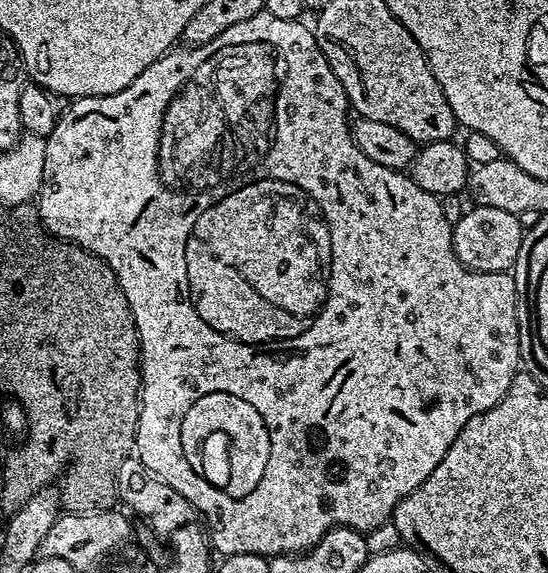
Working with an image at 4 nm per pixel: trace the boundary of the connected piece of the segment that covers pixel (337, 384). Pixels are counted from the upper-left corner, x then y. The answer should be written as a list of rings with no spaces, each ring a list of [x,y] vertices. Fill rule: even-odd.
[[[216,36],[216,37],[214,37],[214,38],[212,38],[212,39],[211,39],[211,40],[210,40],[210,41],[208,41],[208,42],[206,42],[206,43],[205,43],[205,45],[204,45],[204,46],[203,46],[203,47],[199,47],[199,48],[197,48],[197,49],[194,49],[194,50],[191,50],[191,51],[189,51],[189,50],[186,50],[186,51],[187,51],[187,52],[186,52],[186,51],[178,51],[178,50],[179,50],[179,49],[171,49],[171,50],[169,50],[169,51],[167,51],[167,52],[166,52],[166,54],[165,54],[165,55],[161,55],[161,57],[160,57],[160,58],[158,58],[158,59],[157,59],[157,60],[156,60],[156,61],[152,61],[152,65],[148,65],[148,69],[144,69],[144,73],[140,73],[140,77],[136,77],[136,81],[132,81],[132,85],[128,85],[128,86],[127,86],[127,87],[126,87],[126,88],[124,88],[124,90],[123,90],[123,91],[121,91],[121,92],[120,92],[120,93],[112,93],[112,94],[111,94],[111,95],[93,95],[93,96],[92,96],[92,97],[84,97],[84,98],[83,98],[83,99],[79,99],[79,100],[77,100],[77,102],[75,102],[75,103],[74,103],[74,104],[73,104],[73,105],[70,105],[70,108],[68,108],[68,109],[67,109],[67,111],[64,111],[64,113],[62,113],[62,114],[59,114],[59,116],[58,116],[58,118],[57,118],[57,119],[55,119],[55,121],[54,121],[54,134],[53,134],[53,135],[47,135],[47,136],[45,136],[45,141],[46,141],[46,152],[45,152],[45,153],[44,153],[44,177],[43,177],[43,178],[42,178],[42,189],[41,189],[41,191],[39,191],[39,192],[38,192],[38,194],[37,194],[37,196],[36,196],[36,206],[37,206],[37,209],[38,209],[38,215],[39,215],[39,216],[40,216],[40,217],[41,217],[41,218],[42,218],[42,225],[43,225],[43,227],[45,227],[45,228],[46,228],[46,230],[47,230],[47,231],[49,231],[49,232],[50,232],[50,234],[51,234],[51,235],[57,235],[57,236],[58,236],[58,238],[59,238],[59,239],[64,239],[64,240],[67,240],[67,241],[73,241],[73,242],[75,242],[75,243],[77,243],[77,244],[78,244],[78,246],[80,246],[80,247],[84,247],[84,248],[86,248],[86,250],[87,250],[87,251],[91,251],[91,252],[92,252],[92,253],[93,253],[93,255],[99,255],[99,257],[101,257],[101,259],[102,259],[102,260],[103,260],[103,261],[104,261],[104,262],[106,262],[106,263],[107,263],[107,264],[108,264],[108,265],[109,265],[109,267],[111,267],[111,269],[112,269],[112,270],[114,270],[114,272],[115,272],[115,273],[116,273],[116,277],[117,277],[117,278],[118,278],[118,284],[120,284],[120,285],[121,285],[121,286],[122,286],[122,292],[123,292],[123,293],[124,293],[124,297],[125,297],[125,298],[126,298],[126,300],[127,300],[127,301],[128,301],[128,305],[129,305],[129,306],[130,306],[130,308],[131,308],[131,309],[132,309],[132,313],[133,313],[133,314],[134,314],[134,320],[135,320],[135,321],[136,321],[136,329],[137,329],[137,330],[138,330],[138,341],[139,341],[139,344],[140,344],[140,346],[141,346],[141,349],[142,349],[142,357],[141,357],[141,360],[140,360],[140,370],[141,370],[141,372],[142,372],[142,408],[140,408],[140,409],[139,409],[139,410],[138,410],[138,441],[137,441],[137,444],[136,444],[136,455],[137,455],[137,458],[138,458],[138,459],[139,459],[139,460],[140,460],[140,463],[141,463],[141,466],[142,466],[142,467],[143,467],[143,468],[145,468],[145,470],[146,470],[146,471],[147,471],[147,472],[149,472],[149,474],[150,474],[150,475],[151,475],[151,476],[154,476],[154,477],[157,477],[157,478],[159,478],[159,479],[161,479],[161,480],[162,480],[162,481],[163,481],[163,482],[165,482],[165,483],[167,483],[167,484],[168,484],[168,485],[169,485],[169,486],[171,486],[171,487],[172,487],[172,489],[174,489],[174,490],[175,490],[175,491],[176,491],[176,493],[180,493],[180,494],[182,494],[182,495],[183,495],[183,496],[184,496],[184,497],[185,497],[185,498],[186,498],[186,499],[187,499],[187,501],[188,501],[188,502],[190,502],[190,503],[191,503],[191,504],[192,504],[192,505],[193,505],[193,507],[194,507],[194,508],[195,508],[195,510],[196,510],[196,511],[197,511],[197,512],[198,512],[198,514],[199,514],[199,516],[201,516],[201,518],[202,518],[202,519],[203,519],[203,520],[204,520],[204,523],[205,523],[205,526],[206,526],[206,527],[207,527],[207,528],[208,528],[208,538],[209,538],[209,542],[210,542],[210,543],[211,543],[211,544],[212,544],[212,547],[213,547],[213,550],[214,550],[214,551],[215,551],[215,552],[217,552],[217,554],[218,554],[218,551],[219,551],[219,553],[220,553],[220,554],[219,554],[219,556],[222,556],[222,557],[225,557],[225,556],[228,556],[228,555],[239,555],[239,554],[240,554],[240,553],[252,553],[252,554],[253,554],[253,555],[264,555],[264,556],[267,556],[267,557],[273,557],[273,556],[275,556],[275,555],[293,555],[293,554],[295,554],[295,553],[301,553],[301,552],[304,552],[304,551],[308,551],[308,550],[310,550],[310,548],[312,548],[312,547],[315,547],[315,545],[316,545],[316,544],[318,544],[318,543],[319,543],[319,541],[320,541],[320,540],[321,540],[321,539],[322,539],[322,538],[323,538],[323,537],[324,537],[324,536],[325,536],[325,535],[326,535],[326,534],[328,534],[328,533],[329,533],[329,532],[330,532],[330,531],[331,531],[331,530],[332,530],[332,528],[333,528],[333,527],[351,527],[351,528],[352,528],[352,529],[356,529],[356,530],[357,530],[357,531],[360,531],[360,532],[363,532],[363,533],[369,533],[369,532],[371,532],[371,531],[375,531],[375,530],[376,530],[376,528],[378,528],[378,526],[380,526],[380,524],[382,524],[382,523],[384,523],[384,522],[387,522],[387,520],[389,520],[389,519],[390,519],[390,518],[391,518],[391,516],[393,516],[393,513],[394,513],[394,510],[395,510],[395,509],[396,509],[396,505],[397,505],[397,504],[398,504],[398,502],[400,502],[400,501],[401,501],[401,500],[402,500],[402,499],[403,499],[403,498],[404,498],[404,497],[408,497],[408,493],[412,493],[412,492],[413,492],[413,491],[415,491],[415,489],[417,489],[417,488],[418,488],[418,487],[419,487],[419,485],[421,485],[421,483],[423,483],[423,481],[425,481],[425,480],[426,480],[426,478],[427,478],[427,477],[428,477],[428,476],[430,476],[430,474],[431,474],[431,473],[432,473],[432,469],[436,469],[436,465],[440,465],[440,461],[441,461],[441,460],[442,460],[442,458],[443,458],[443,457],[444,457],[444,453],[448,453],[448,449],[449,449],[449,448],[450,448],[450,446],[451,446],[451,445],[452,445],[452,441],[456,441],[456,437],[457,437],[457,436],[458,436],[458,434],[459,434],[459,433],[460,433],[460,429],[464,429],[464,425],[468,425],[468,421],[472,421],[472,417],[476,417],[476,416],[477,416],[477,415],[479,415],[479,414],[480,414],[480,413],[484,413],[484,412],[485,412],[485,411],[487,411],[487,410],[488,410],[488,409],[492,409],[492,408],[493,408],[493,407],[494,407],[494,406],[496,406],[496,405],[497,405],[497,403],[498,403],[498,402],[499,402],[499,401],[501,401],[501,399],[502,399],[502,398],[503,398],[503,397],[504,397],[504,393],[508,393],[508,389],[509,389],[509,388],[510,388],[510,386],[511,386],[511,385],[512,385],[512,381],[513,381],[513,380],[514,380],[514,376],[515,376],[515,375],[517,375],[517,374],[519,374],[519,371],[520,371],[520,367],[518,367],[518,358],[520,358],[520,357],[521,357],[521,355],[524,355],[524,348],[523,348],[523,347],[522,347],[522,346],[521,346],[521,345],[520,345],[520,333],[519,333],[519,332],[518,332],[518,294],[517,294],[517,293],[516,293],[516,285],[515,285],[515,284],[514,284],[514,276],[513,276],[513,274],[511,274],[511,272],[510,272],[510,271],[473,271],[473,269],[471,269],[471,267],[465,267],[465,266],[464,266],[464,265],[463,265],[463,264],[462,264],[462,262],[461,262],[461,261],[460,261],[460,257],[459,257],[459,256],[458,256],[458,254],[457,254],[457,253],[456,253],[456,252],[455,252],[455,251],[454,251],[454,228],[453,228],[453,226],[452,226],[452,219],[449,219],[449,217],[448,217],[448,216],[446,216],[446,211],[445,211],[445,209],[444,209],[444,208],[442,208],[442,203],[443,203],[443,200],[442,200],[442,199],[441,199],[441,198],[439,198],[439,196],[436,196],[436,195],[433,195],[433,194],[432,194],[432,193],[428,193],[428,192],[427,192],[427,191],[425,191],[425,190],[424,190],[424,189],[420,189],[420,185],[416,185],[416,181],[412,181],[412,180],[411,180],[411,179],[410,179],[410,176],[409,176],[409,174],[406,174],[406,173],[403,173],[403,172],[401,172],[401,171],[393,171],[393,170],[392,170],[392,169],[388,169],[388,168],[387,168],[387,167],[385,167],[385,166],[384,166],[384,165],[376,165],[376,161],[372,161],[372,160],[371,160],[371,159],[369,159],[369,158],[368,158],[368,157],[364,157],[364,153],[363,153],[363,152],[362,152],[362,150],[360,150],[360,148],[358,148],[358,146],[357,146],[357,145],[356,145],[356,141],[355,141],[355,140],[354,140],[354,132],[353,132],[353,130],[352,130],[352,127],[351,127],[351,124],[350,124],[350,123],[349,123],[349,122],[348,122],[348,123],[347,123],[347,124],[346,124],[346,111],[347,111],[347,112],[348,112],[348,100],[347,100],[347,98],[346,98],[346,94],[345,94],[345,93],[344,93],[344,89],[343,89],[343,88],[342,88],[342,86],[341,86],[341,85],[340,85],[340,81],[339,81],[339,80],[338,80],[338,78],[337,78],[337,77],[336,77],[336,73],[332,73],[332,69],[331,69],[331,68],[330,68],[330,66],[329,66],[329,65],[327,65],[327,64],[326,64],[326,63],[325,63],[325,64],[318,64],[318,67],[322,67],[322,71],[326,71],[326,75],[302,75],[302,71],[298,71],[298,75],[295,75],[295,76],[294,76],[294,77],[292,77],[292,65],[291,65],[291,63],[290,63],[290,59],[286,59],[286,47],[278,47],[278,43],[270,43],[270,39],[242,39],[242,43],[226,43],[226,42],[221,42],[221,43],[220,43],[220,42],[218,42],[218,36]],[[289,91],[290,91],[290,92],[292,92],[292,99],[286,99],[286,94],[288,94],[288,93],[289,93]],[[250,172],[251,172],[251,173],[252,173],[252,174],[253,174],[253,175],[251,175],[251,176],[252,176],[252,177],[253,177],[253,178],[256,178],[256,179],[272,179],[272,180],[280,180],[280,181],[281,181],[281,182],[284,182],[284,183],[288,183],[288,184],[294,184],[294,185],[296,185],[296,186],[297,186],[297,187],[298,187],[298,188],[296,188],[296,190],[295,190],[295,191],[294,191],[294,195],[298,195],[298,203],[290,203],[290,199],[294,199],[294,195],[286,195],[286,207],[282,207],[282,215],[286,215],[286,219],[290,219],[290,227],[302,227],[302,231],[306,231],[306,223],[302,223],[302,207],[311,207],[311,205],[313,205],[313,204],[314,204],[314,203],[315,203],[315,204],[316,204],[316,205],[321,205],[321,207],[326,207],[326,215],[330,215],[330,227],[333,227],[333,235],[328,235],[328,236],[327,236],[327,235],[322,235],[322,239],[302,239],[302,245],[326,245],[326,271],[320,271],[320,269],[314,269],[314,271],[312,271],[312,269],[310,269],[310,265],[308,265],[308,269],[306,269],[306,271],[308,271],[308,273],[302,273],[302,275],[300,275],[300,273],[298,273],[298,275],[288,275],[288,273],[284,273],[284,272],[282,272],[282,271],[278,271],[278,266],[279,266],[279,265],[280,265],[280,264],[278,264],[278,259],[274,259],[274,299],[273,299],[273,301],[272,301],[272,302],[273,302],[273,303],[276,303],[276,304],[279,304],[279,305],[280,305],[280,306],[281,306],[281,308],[283,308],[283,309],[284,309],[284,310],[285,310],[285,311],[287,311],[287,312],[288,312],[288,313],[293,313],[293,312],[295,312],[295,311],[299,311],[299,312],[305,312],[305,313],[306,313],[306,314],[308,314],[308,315],[309,315],[309,316],[313,316],[313,315],[314,315],[314,314],[315,314],[315,312],[317,312],[317,311],[318,311],[318,310],[319,310],[319,308],[320,308],[320,310],[319,310],[319,311],[318,311],[318,312],[320,312],[320,313],[319,313],[319,315],[318,315],[318,316],[316,316],[316,314],[315,314],[315,315],[314,315],[314,316],[313,316],[313,318],[311,318],[311,320],[310,320],[310,325],[309,325],[309,327],[307,327],[307,328],[306,328],[306,330],[305,330],[305,331],[302,331],[302,332],[300,332],[300,333],[299,333],[299,337],[300,337],[300,338],[301,338],[301,339],[304,339],[304,347],[300,347],[300,345],[296,345],[296,347],[292,347],[292,345],[278,345],[278,346],[275,346],[275,347],[274,347],[274,348],[273,348],[273,349],[272,349],[272,359],[270,359],[270,357],[266,357],[266,359],[262,359],[262,361],[256,361],[256,363],[254,363],[254,365],[252,365],[252,367],[232,367],[232,363],[230,363],[230,361],[226,361],[226,359],[230,359],[230,355],[222,355],[222,353],[216,353],[216,355],[214,355],[214,357],[212,357],[212,355],[196,355],[196,347],[184,347],[184,339],[180,339],[180,331],[170,331],[170,329],[168,329],[168,323],[164,323],[164,307],[162,307],[162,275],[166,275],[166,257],[185,257],[185,268],[186,268],[186,269],[188,269],[188,283],[189,283],[189,291],[190,291],[190,292],[191,292],[191,291],[192,291],[192,290],[193,290],[193,289],[194,289],[194,287],[202,287],[202,291],[206,291],[206,295],[202,295],[202,299],[198,299],[198,295],[190,295],[190,302],[191,302],[191,303],[192,303],[192,305],[193,305],[193,307],[194,307],[194,308],[195,308],[195,309],[196,309],[196,311],[197,311],[197,312],[198,312],[198,314],[200,314],[200,317],[201,317],[201,319],[202,319],[202,320],[203,320],[203,321],[205,321],[205,323],[206,323],[206,324],[208,324],[208,325],[210,325],[210,326],[212,326],[212,327],[213,327],[213,328],[214,328],[214,321],[212,321],[212,319],[214,319],[214,317],[216,317],[216,315],[220,315],[220,309],[218,309],[218,307],[220,307],[220,301],[218,301],[218,297],[220,297],[220,299],[222,299],[222,297],[224,297],[224,295],[222,295],[222,293],[224,293],[224,289],[226,289],[226,303],[224,303],[224,307],[230,307],[230,311],[232,311],[232,313],[234,313],[234,311],[238,311],[238,295],[242,295],[242,287],[248,287],[248,286],[249,286],[249,285],[250,285],[250,284],[249,284],[249,283],[248,283],[248,281],[247,281],[247,279],[246,279],[246,278],[245,278],[245,277],[243,277],[243,275],[242,275],[242,274],[241,274],[241,273],[239,273],[239,271],[238,271],[238,270],[236,270],[236,269],[233,269],[233,268],[232,268],[232,266],[230,266],[230,265],[228,265],[228,264],[227,264],[227,263],[226,263],[226,262],[224,262],[224,261],[222,261],[222,260],[221,260],[221,257],[220,257],[220,255],[216,255],[216,253],[214,253],[214,252],[212,252],[212,251],[210,251],[210,250],[209,250],[209,249],[207,249],[207,247],[206,247],[206,243],[204,243],[204,242],[202,242],[202,241],[200,241],[200,240],[199,240],[199,239],[197,239],[197,238],[195,238],[195,237],[194,237],[194,236],[193,236],[193,233],[194,233],[194,226],[195,226],[195,225],[196,225],[196,221],[198,221],[198,220],[199,220],[199,217],[200,217],[200,215],[201,215],[201,213],[204,213],[204,210],[205,210],[205,209],[208,209],[208,208],[210,208],[210,207],[211,207],[211,206],[212,206],[212,205],[213,205],[213,204],[214,204],[214,203],[215,203],[215,202],[216,202],[216,201],[218,201],[218,200],[221,200],[221,199],[223,199],[223,197],[224,197],[224,196],[226,196],[226,195],[227,195],[227,194],[229,194],[229,192],[230,192],[230,191],[231,191],[231,190],[232,190],[232,189],[234,189],[234,188],[235,188],[235,185],[236,185],[236,181],[233,181],[233,179],[232,179],[232,177],[233,177],[233,175],[234,175],[234,173],[250,173]],[[227,279],[230,279],[230,285],[226,285],[226,284],[225,284],[225,281],[227,281]],[[314,287],[318,287],[318,289],[320,289],[320,287],[322,287],[322,297],[323,297],[323,298],[324,298],[324,303],[321,303],[321,302],[320,302],[320,301],[316,301],[316,295],[318,295],[318,293],[316,293],[316,289],[314,289]]]

